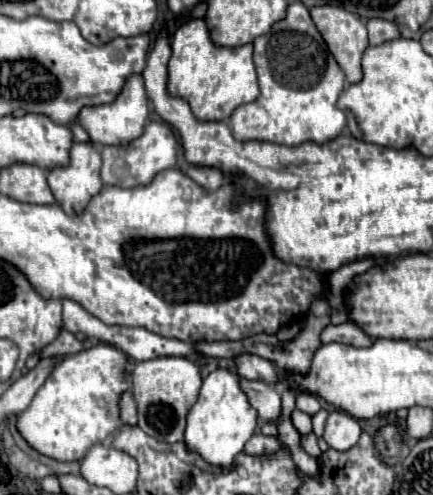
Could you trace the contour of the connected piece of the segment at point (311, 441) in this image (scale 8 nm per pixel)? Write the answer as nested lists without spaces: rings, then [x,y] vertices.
[[[315,433],[303,435],[301,437],[301,447],[303,447],[309,455],[313,455],[313,457],[319,457],[319,455],[321,455],[321,449],[317,447],[317,437],[315,437]]]

